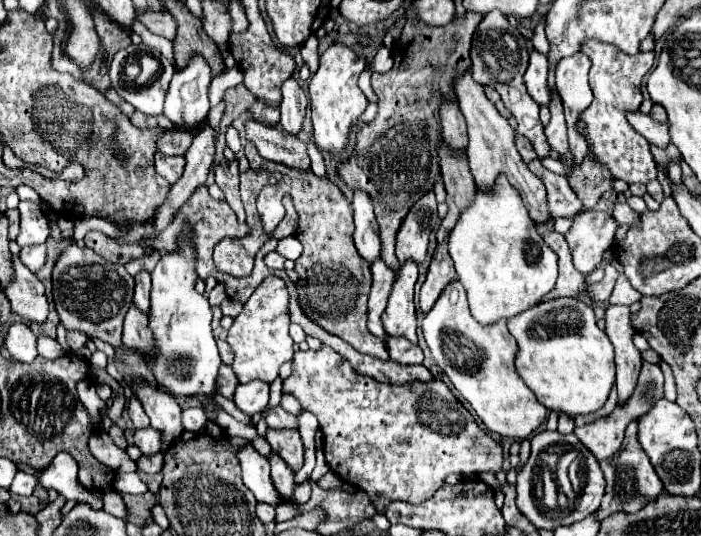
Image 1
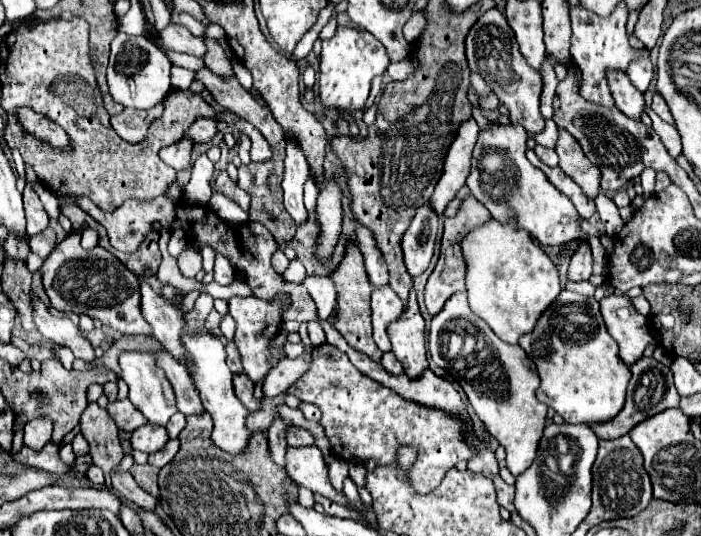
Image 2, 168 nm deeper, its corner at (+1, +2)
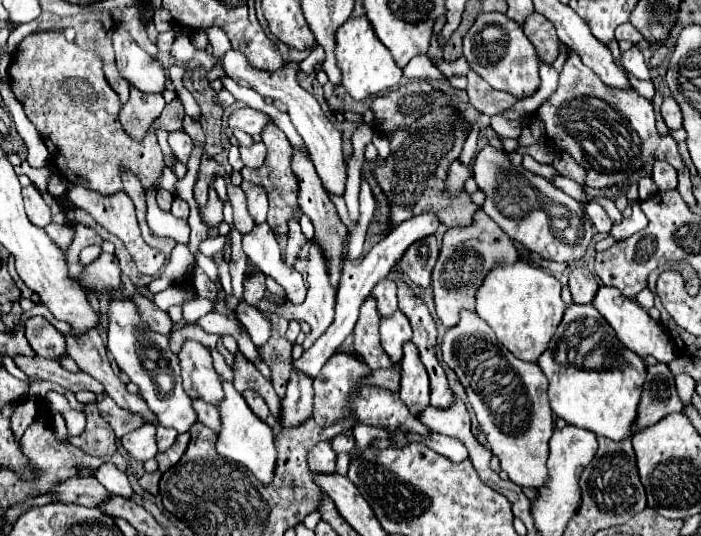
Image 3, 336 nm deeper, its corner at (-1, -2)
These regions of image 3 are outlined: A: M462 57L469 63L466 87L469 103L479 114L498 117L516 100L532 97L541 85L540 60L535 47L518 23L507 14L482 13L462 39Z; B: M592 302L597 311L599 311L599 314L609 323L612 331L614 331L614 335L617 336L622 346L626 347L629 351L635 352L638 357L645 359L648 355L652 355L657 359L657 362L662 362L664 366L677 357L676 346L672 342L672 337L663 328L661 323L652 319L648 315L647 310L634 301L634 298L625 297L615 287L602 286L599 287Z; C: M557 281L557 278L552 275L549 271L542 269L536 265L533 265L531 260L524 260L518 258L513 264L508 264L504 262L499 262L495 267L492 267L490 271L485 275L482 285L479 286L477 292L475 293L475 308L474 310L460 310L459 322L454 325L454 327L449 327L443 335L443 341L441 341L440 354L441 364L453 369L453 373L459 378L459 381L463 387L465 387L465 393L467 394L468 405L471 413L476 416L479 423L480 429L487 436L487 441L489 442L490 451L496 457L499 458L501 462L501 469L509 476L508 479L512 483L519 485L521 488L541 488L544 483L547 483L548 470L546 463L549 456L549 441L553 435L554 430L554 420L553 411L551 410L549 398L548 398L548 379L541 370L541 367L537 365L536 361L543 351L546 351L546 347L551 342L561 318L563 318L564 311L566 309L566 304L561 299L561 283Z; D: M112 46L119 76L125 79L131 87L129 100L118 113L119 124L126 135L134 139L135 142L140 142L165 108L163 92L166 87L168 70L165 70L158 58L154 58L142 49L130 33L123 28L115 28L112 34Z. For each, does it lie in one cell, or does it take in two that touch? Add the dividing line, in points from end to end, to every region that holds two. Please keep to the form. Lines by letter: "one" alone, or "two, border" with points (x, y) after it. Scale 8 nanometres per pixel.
A: two, border (471, 69), (490, 86), (509, 92), (516, 99)
B: one
C: two, border (474, 309), (507, 349), (522, 360), (535, 362)
D: two, border (131, 88), (133, 87), (146, 93), (162, 94)

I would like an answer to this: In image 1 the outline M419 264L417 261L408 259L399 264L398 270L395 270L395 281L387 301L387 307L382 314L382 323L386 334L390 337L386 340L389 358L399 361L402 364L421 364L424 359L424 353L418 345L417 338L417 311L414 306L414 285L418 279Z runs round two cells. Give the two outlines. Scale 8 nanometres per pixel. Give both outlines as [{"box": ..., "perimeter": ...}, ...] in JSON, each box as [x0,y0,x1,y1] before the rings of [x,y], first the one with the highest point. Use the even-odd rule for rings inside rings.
[{"box":[382,259,419,344],"perimeter":[[[408,259],[395,270],[395,281],[382,314],[386,334],[406,339],[418,344],[417,311],[414,306],[414,285],[418,279],[419,264]]]},{"box":[386,336,424,364],"perimeter":[[[390,336],[386,340],[389,358],[399,361],[402,364],[421,364],[424,359],[424,353],[420,345],[414,344],[406,337]]]}]

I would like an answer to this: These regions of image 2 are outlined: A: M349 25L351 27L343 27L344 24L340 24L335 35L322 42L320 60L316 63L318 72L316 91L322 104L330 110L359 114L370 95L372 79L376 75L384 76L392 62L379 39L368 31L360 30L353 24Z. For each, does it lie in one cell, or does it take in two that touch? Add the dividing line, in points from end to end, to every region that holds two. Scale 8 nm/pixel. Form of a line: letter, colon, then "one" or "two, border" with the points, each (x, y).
A: one

